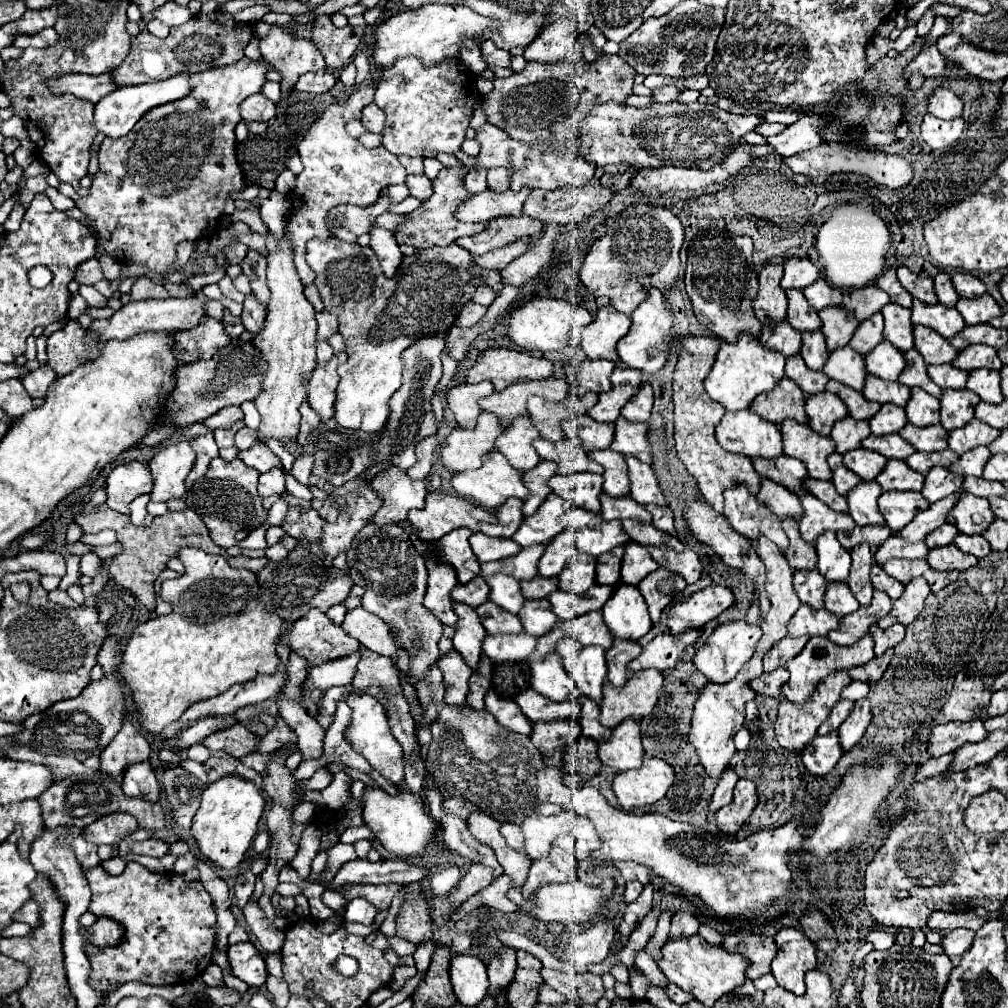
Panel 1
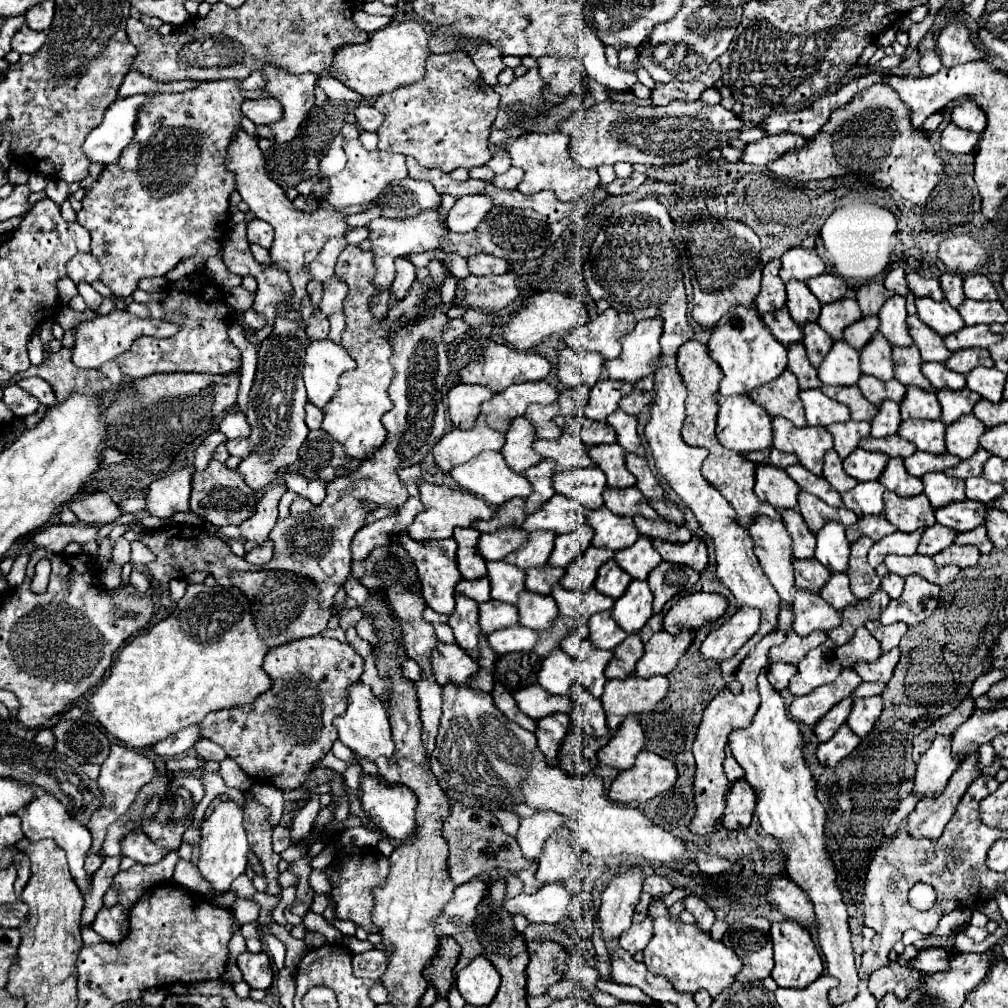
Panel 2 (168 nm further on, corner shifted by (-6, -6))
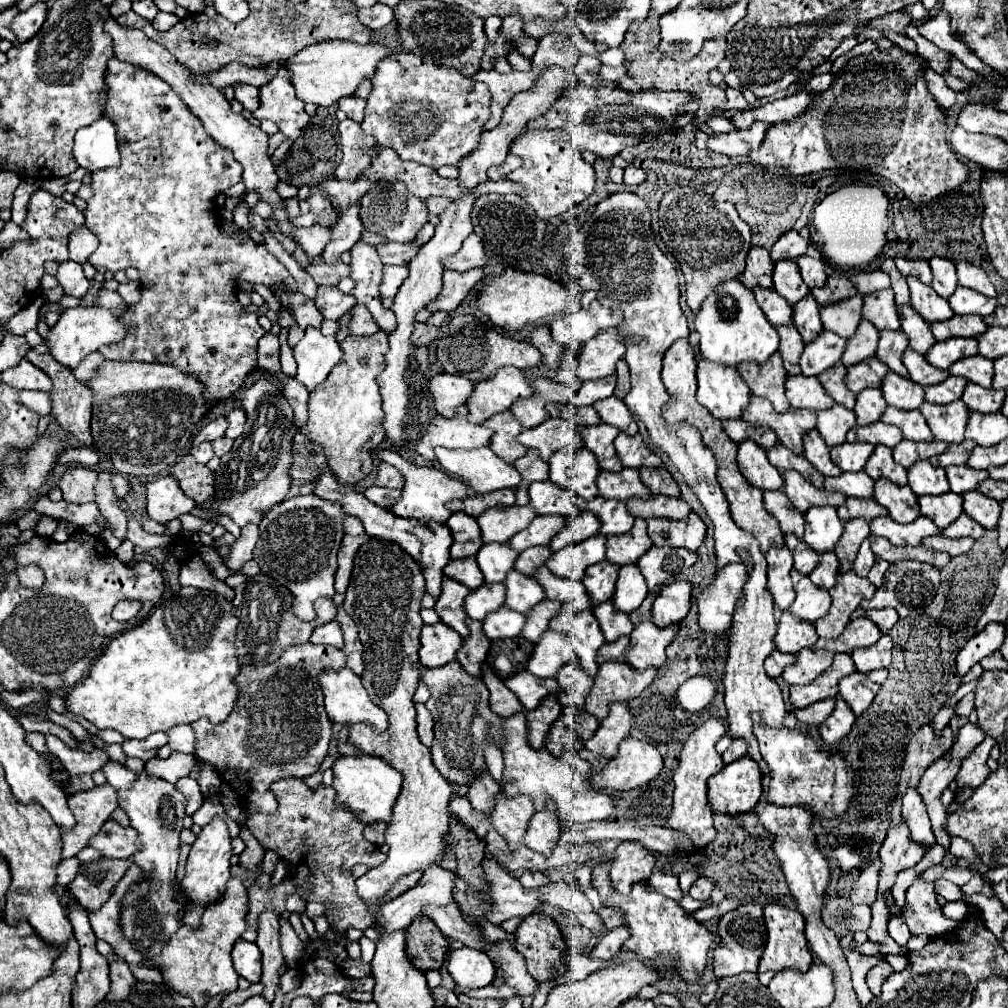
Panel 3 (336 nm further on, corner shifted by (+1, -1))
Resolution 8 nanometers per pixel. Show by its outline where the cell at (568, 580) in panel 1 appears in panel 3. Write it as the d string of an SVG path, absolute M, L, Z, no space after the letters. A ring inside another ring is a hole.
M593 535L585 541L579 541L553 553L545 565L559 577L581 581L585 569L603 559L605 559L605 537Z

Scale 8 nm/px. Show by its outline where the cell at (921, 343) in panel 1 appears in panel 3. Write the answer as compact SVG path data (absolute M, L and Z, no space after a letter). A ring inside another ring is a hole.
M909 303L897 305L897 313L899 313L899 321L901 321L901 331L909 339L909 347L919 353L929 351L929 347L933 347L933 343L935 343L935 339L929 331L929 323L925 319L921 319L921 315L917 315L917 311L913 311L913 307Z

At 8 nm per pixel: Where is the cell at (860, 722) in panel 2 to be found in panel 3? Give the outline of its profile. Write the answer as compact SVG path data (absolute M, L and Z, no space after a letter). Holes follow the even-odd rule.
M859 671L839 681L839 695L849 703L849 707L857 717L873 703L877 691L879 691L879 685L869 681L867 675Z

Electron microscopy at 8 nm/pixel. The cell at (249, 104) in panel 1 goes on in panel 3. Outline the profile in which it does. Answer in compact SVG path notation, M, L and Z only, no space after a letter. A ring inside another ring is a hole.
M237 83L235 85L235 97L249 111L255 111L259 107L259 87L253 87L247 83Z

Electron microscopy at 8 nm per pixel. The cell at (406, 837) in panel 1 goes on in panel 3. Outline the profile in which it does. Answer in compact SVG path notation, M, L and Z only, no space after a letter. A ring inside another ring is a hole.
M351 755L351 757L339 757L333 765L333 789L337 791L337 803L345 805L361 823L373 823L373 821L391 821L391 809L395 805L395 799L401 791L401 773L393 769L385 759L381 757L369 757L369 755Z

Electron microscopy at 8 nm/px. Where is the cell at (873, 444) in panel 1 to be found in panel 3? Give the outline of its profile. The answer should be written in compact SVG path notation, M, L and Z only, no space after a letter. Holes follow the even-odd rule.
M881 421L865 425L865 427L855 427L855 433L847 433L847 441L863 441L871 445L887 445L895 447L903 439L901 431L893 425L885 425Z

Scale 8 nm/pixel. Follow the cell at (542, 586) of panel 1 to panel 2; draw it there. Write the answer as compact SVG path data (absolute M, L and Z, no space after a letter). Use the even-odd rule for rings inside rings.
M544 566L544 568L530 568L526 572L526 588L530 592L548 596L552 592L552 588L560 582L560 578L564 576L564 570L560 568L552 568L552 566Z

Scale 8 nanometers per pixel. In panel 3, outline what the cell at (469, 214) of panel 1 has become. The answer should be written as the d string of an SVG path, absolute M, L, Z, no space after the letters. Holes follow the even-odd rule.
M427 197L425 199L425 205L427 205L427 211L429 211L429 223L437 225L439 223L439 213L445 211L445 207L449 207L451 199L441 199L441 197Z

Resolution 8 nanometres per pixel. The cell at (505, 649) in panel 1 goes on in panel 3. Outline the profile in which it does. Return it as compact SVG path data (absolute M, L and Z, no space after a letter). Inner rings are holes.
M499 607L497 611L491 611L485 621L483 629L489 639L505 639L505 637L517 637L525 625L525 617L509 607Z

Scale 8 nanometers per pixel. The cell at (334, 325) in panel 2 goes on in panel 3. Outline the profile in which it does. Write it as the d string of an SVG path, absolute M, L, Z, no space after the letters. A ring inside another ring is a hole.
M329 285L329 287L317 287L317 297L315 297L315 305L319 309L319 313L325 319L341 319L345 315L347 309L351 309L355 305L355 297L343 293L339 287Z

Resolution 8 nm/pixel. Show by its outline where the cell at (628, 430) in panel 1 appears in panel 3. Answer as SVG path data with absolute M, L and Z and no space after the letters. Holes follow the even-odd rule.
M615 397L601 399L601 401L593 403L593 407L595 407L595 411L599 413L599 417L601 417L605 423L613 423L613 425L619 427L621 431L625 431L627 425L633 421L631 411L627 409L627 405L625 405L621 399L615 399Z

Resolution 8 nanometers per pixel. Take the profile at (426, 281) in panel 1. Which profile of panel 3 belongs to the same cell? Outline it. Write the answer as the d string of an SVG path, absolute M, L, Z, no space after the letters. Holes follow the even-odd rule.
M375 333L373 337L347 337L341 341L343 357L333 367L329 377L317 391L309 393L309 417L301 425L301 433L317 443L327 457L331 473L349 487L359 485L373 469L373 449L377 449L385 439L381 393L379 393L379 373L385 369L387 335Z

